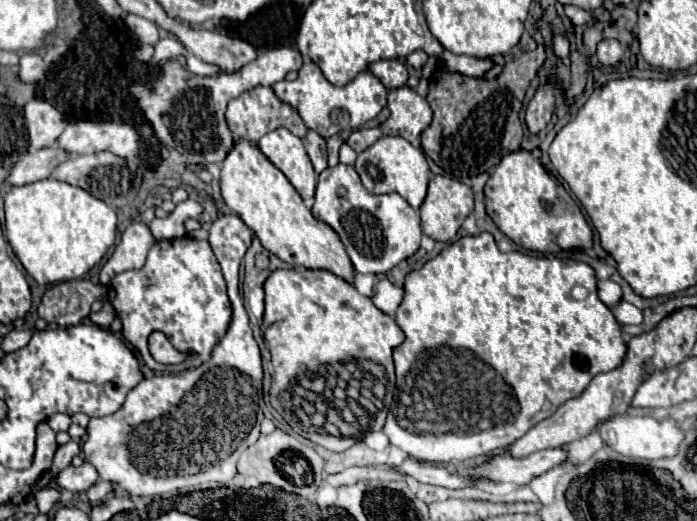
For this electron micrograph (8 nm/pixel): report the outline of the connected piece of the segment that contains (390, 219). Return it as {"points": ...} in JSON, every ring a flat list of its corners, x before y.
{"points":[[337,164,319,174,313,214,327,222,341,238,347,254,359,274,387,274,401,260,419,250,422,238,419,213,399,194,377,196,367,192,353,166]]}

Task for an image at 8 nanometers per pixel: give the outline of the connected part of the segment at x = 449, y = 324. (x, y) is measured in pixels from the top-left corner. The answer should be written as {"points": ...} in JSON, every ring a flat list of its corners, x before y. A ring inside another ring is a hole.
{"points":[[483,232,479,236,463,236,461,240,447,246,439,256,431,258,423,268,409,272,405,278,405,298,403,298,401,306,397,308,395,322,403,330,405,342,393,350,395,372,397,372,397,390,395,390,395,402,389,408,389,416,385,420,383,432,387,434,387,438,393,446,401,448,411,458,415,458,419,462,429,462,429,464,467,462,477,456,491,454,495,450,505,450,519,436,529,432,535,424,539,424,547,416,553,416,555,410,563,402,567,402,575,396,581,396,581,392,587,388,587,384,597,374,615,370,627,354,627,344,623,340,621,326,619,326,617,318,613,316,613,312,599,300,595,270,589,264,577,262,577,260,529,256,529,254,521,254,521,252,499,252,493,236,487,232]]}

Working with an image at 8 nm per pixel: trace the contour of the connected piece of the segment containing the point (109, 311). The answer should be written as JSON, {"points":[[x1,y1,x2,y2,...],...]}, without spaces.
{"points":[[105,302,103,308,101,308,99,312,95,312,95,314,91,314,89,318,91,318,93,324,97,324,97,326,101,326,101,328,109,328,109,324,111,324,113,318,115,318,115,310,113,310,113,306,111,306,109,302]]}

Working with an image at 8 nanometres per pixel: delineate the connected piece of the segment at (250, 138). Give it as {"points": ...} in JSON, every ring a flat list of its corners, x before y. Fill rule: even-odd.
{"points":[[257,86,253,90,241,94,239,98,231,100,229,106,227,106,225,118,227,118,227,124,229,124,231,132,233,132,233,136,237,140,247,140,251,144,257,144,263,134,267,134,267,132,271,132,271,130,275,130,279,126,285,126,287,130,291,130,299,138,305,138,305,134,307,134,307,126,303,124,299,112,295,108,291,108,289,104,281,102,275,96,273,88,269,88,269,86]]}

